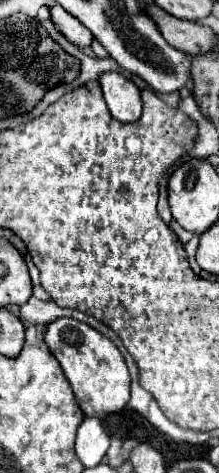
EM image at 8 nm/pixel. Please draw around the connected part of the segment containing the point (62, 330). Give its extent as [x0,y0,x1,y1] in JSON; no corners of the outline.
[44,318,130,418]

